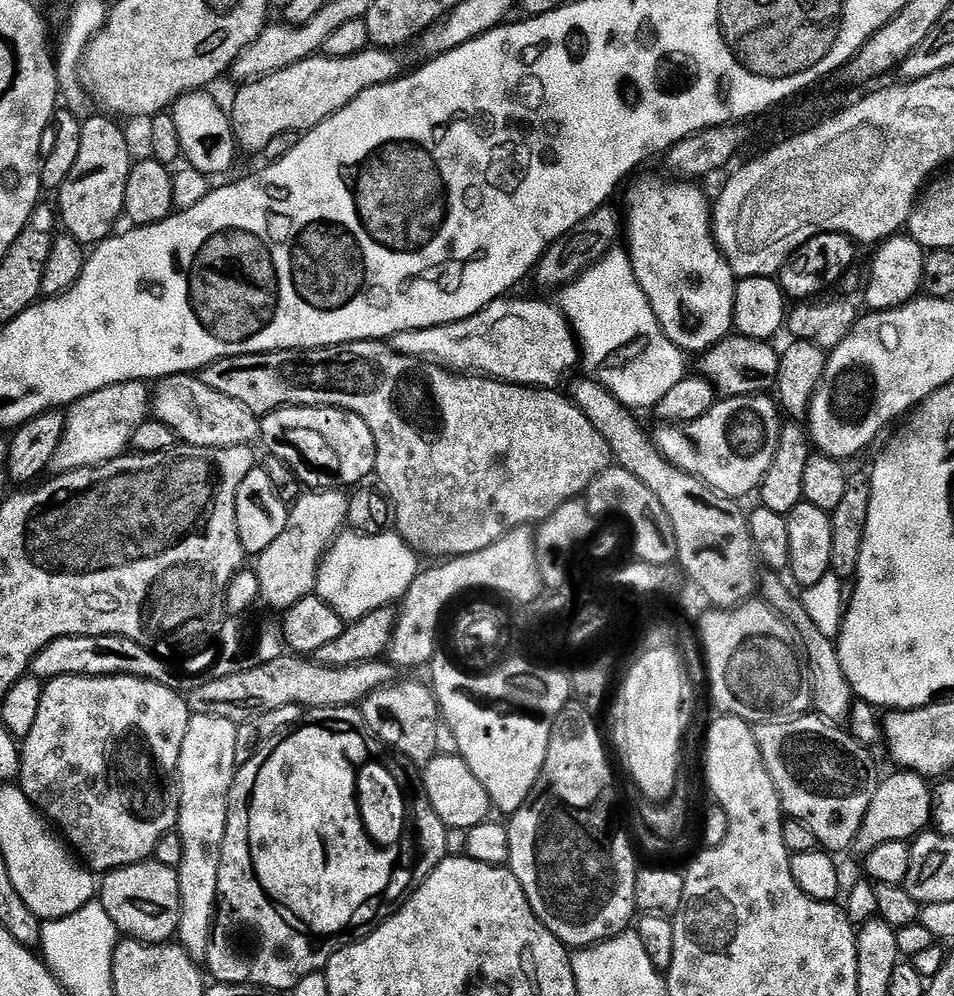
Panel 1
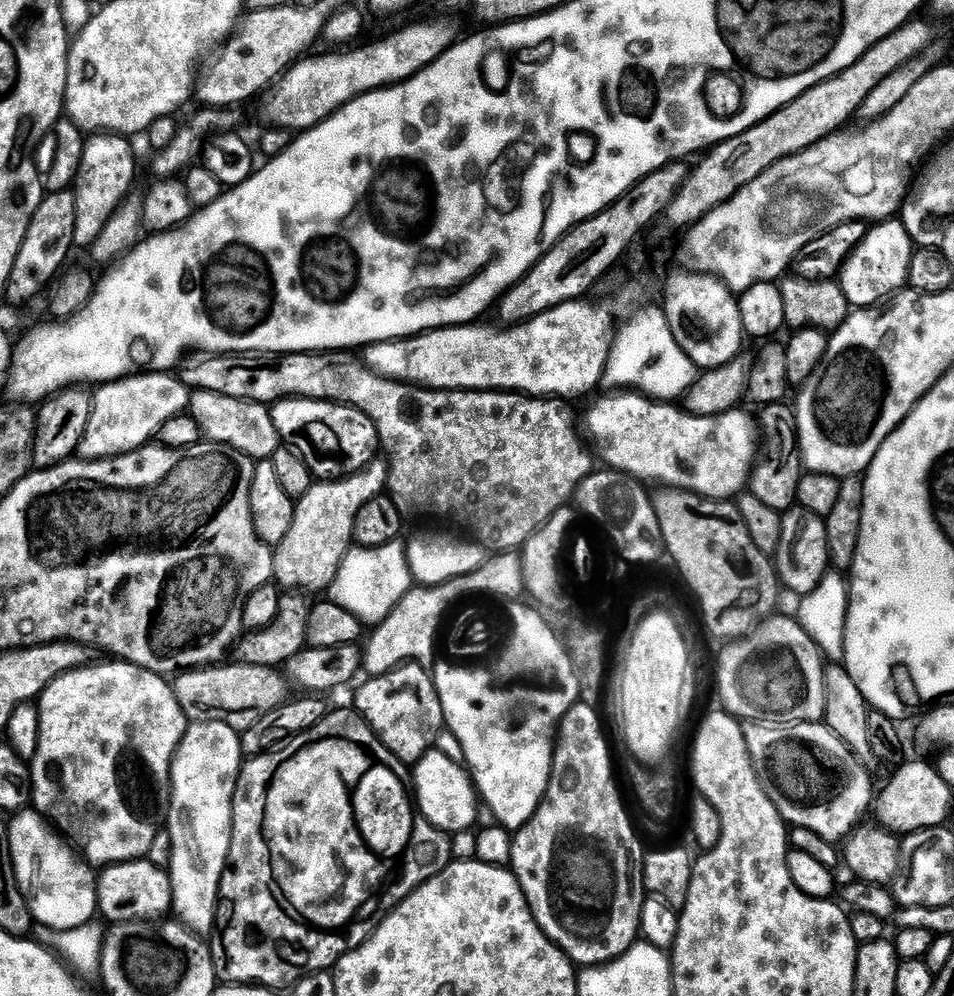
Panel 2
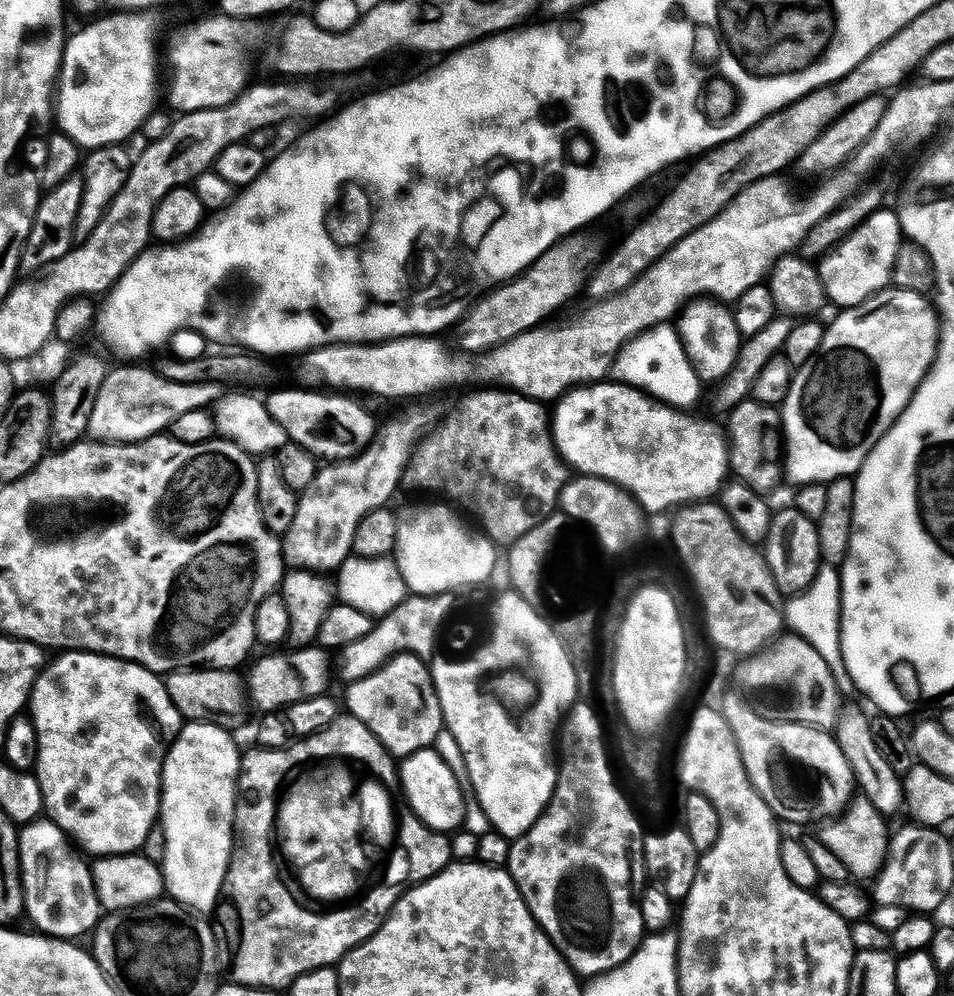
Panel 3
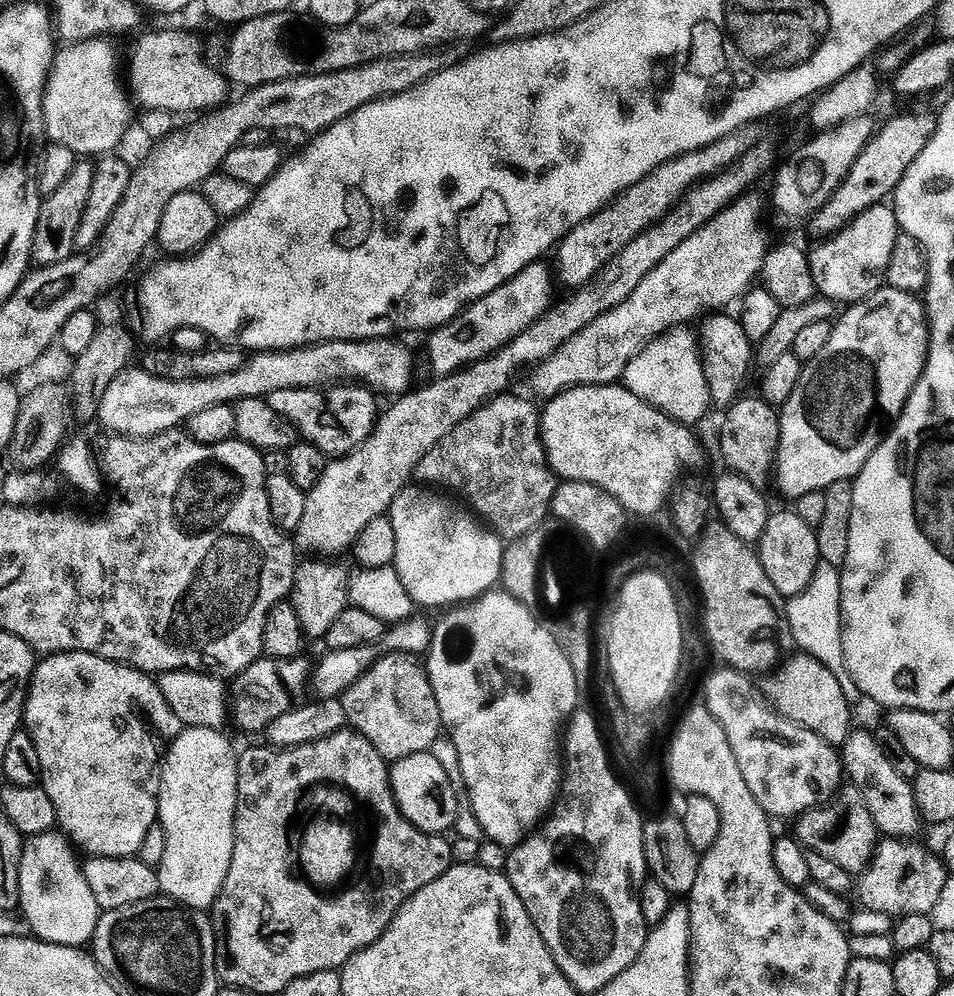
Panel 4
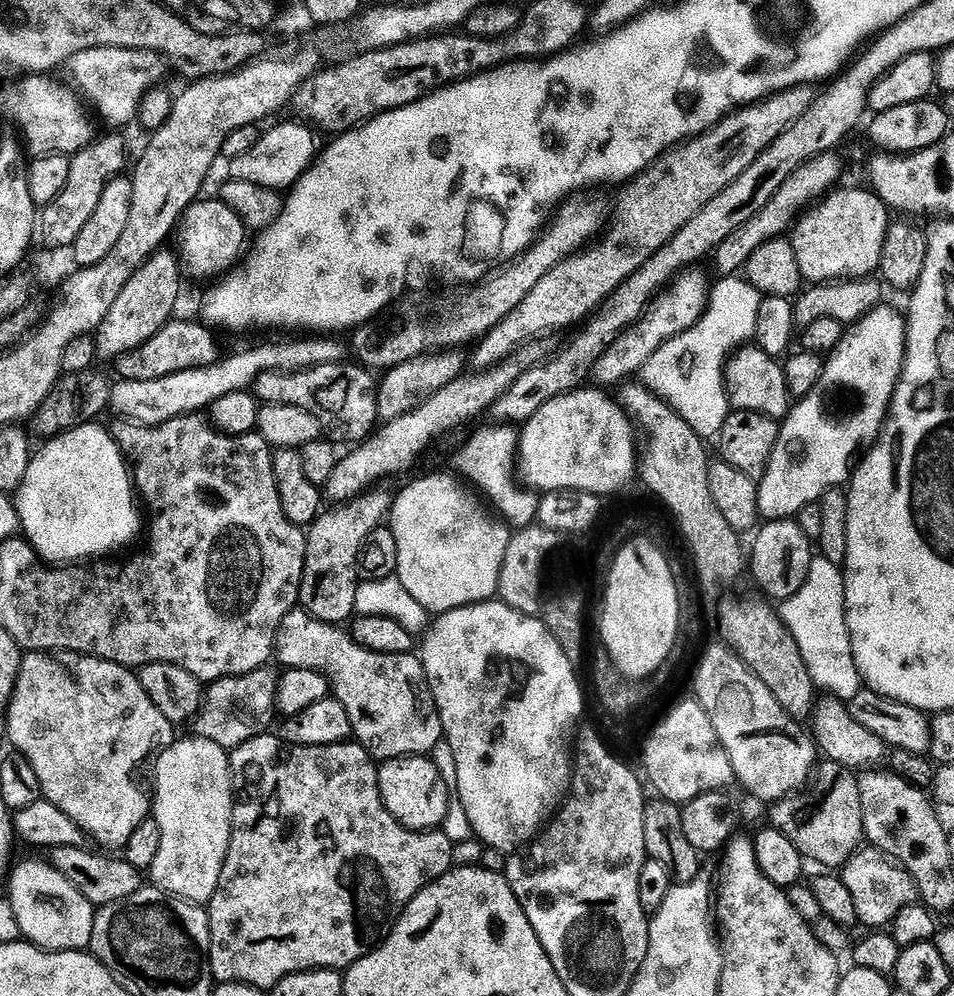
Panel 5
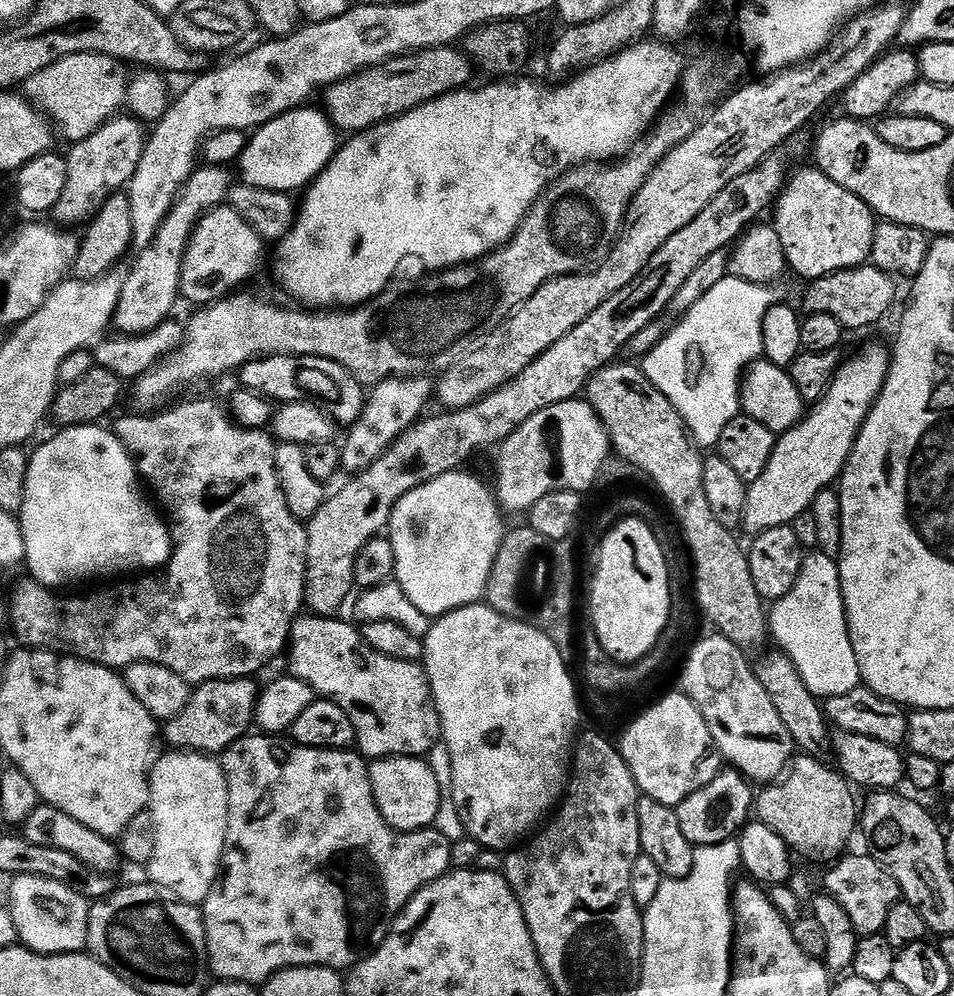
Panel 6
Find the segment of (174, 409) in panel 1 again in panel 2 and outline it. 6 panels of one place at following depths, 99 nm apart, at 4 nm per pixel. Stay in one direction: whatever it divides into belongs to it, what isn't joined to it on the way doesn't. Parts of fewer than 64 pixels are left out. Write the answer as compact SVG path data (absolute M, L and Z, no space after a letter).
M196 390L190 396L190 416L211 443L229 444L234 450L242 450L242 454L251 456L257 462L272 457L282 444L271 411L265 405L249 400L226 398L226 394Z

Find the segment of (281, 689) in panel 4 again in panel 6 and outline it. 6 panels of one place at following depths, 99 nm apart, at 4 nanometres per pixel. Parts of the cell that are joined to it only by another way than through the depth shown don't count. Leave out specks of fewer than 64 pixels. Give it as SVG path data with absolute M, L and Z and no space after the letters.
M252 678L239 680L211 680L199 685L193 691L190 702L186 702L186 710L178 714L173 720L167 721L162 728L162 740L169 745L169 749L177 752L202 752L205 754L223 754L234 743L249 735L256 723L256 702L258 699L257 681Z

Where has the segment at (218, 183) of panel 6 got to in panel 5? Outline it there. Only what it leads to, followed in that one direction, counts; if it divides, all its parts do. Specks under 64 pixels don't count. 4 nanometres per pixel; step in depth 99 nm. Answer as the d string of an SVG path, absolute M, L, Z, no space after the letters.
M164 250L157 252L133 274L122 294L118 294L114 306L110 306L104 321L96 328L96 355L101 361L112 362L130 350L138 350L142 342L150 342L150 338L154 338L154 334L173 319L175 312L172 311L180 300L182 269L179 259L166 253Z

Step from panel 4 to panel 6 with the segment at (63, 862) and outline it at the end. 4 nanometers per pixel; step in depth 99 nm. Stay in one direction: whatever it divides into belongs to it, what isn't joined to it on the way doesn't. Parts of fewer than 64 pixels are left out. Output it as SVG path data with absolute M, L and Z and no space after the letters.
M18 876L11 884L10 911L23 947L39 956L71 956L87 949L90 904L79 892L62 886L62 882L37 876Z

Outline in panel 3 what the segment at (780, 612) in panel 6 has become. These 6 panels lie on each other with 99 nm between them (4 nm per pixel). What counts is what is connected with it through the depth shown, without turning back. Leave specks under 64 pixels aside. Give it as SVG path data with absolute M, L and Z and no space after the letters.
M821 567L819 574L814 578L814 582L806 591L793 595L792 601L786 604L786 624L795 635L801 636L818 654L822 654L822 659L826 661L826 666L834 674L834 682L838 690L845 697L857 693L857 686L854 678L850 678L850 670L846 670L846 662L842 654L842 634L840 633L840 607L842 598L840 597L840 572L835 567Z

